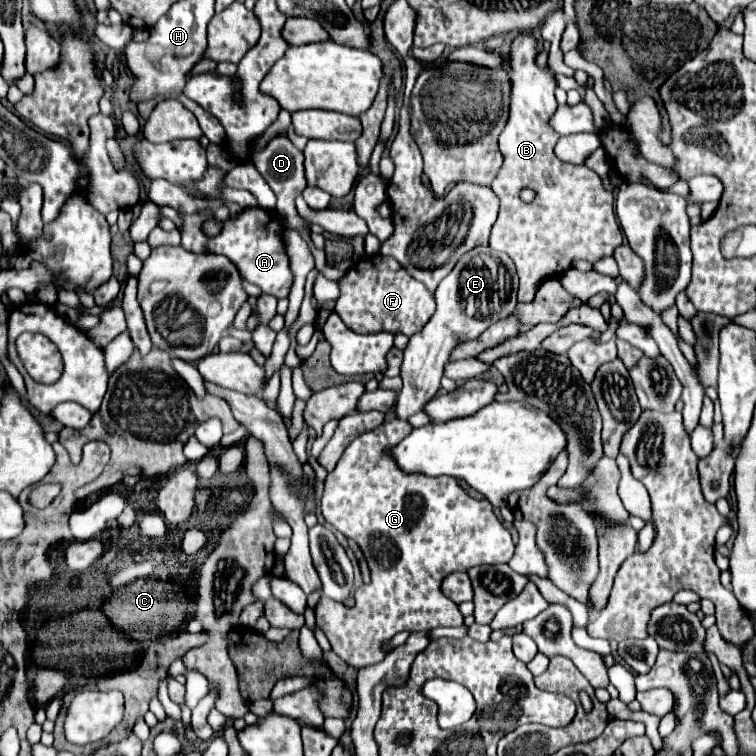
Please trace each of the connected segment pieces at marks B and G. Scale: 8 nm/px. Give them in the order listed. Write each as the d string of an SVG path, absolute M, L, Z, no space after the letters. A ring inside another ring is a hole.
M519 33L511 41L511 49L507 53L509 63L509 79L511 79L511 105L509 105L509 119L507 125L499 137L499 149L503 155L503 165L497 173L497 177L491 183L491 189L501 201L499 217L491 229L489 247L495 251L507 251L507 255L513 259L517 267L517 275L521 279L519 285L519 301L529 303L535 297L535 283L539 279L549 279L561 275L561 271L567 271L573 261L587 259L595 263L603 255L611 255L615 247L623 243L623 233L615 217L615 199L613 193L605 191L601 185L601 179L595 171L585 167L575 167L569 163L561 163L553 147L559 139L559 135L547 125L547 119L553 115L557 103L555 103L555 79L551 67L539 67L537 65L537 39L533 33ZM523 187L529 187L537 193L533 203L523 203L519 199L519 191Z
M393 405L390 410L385 413L383 425L377 427L377 429L373 429L373 431L367 431L365 435L359 435L359 437L343 451L343 455L341 455L337 467L335 467L335 469L327 475L327 479L325 479L325 491L323 491L323 499L321 499L323 517L325 517L327 523L331 523L337 531L341 531L345 537L351 537L351 539L361 547L361 551L363 551L363 555L365 555L365 559L367 559L369 571L371 571L371 583L369 583L369 585L363 585L363 587L359 587L359 589L355 591L355 605L353 605L351 609L345 609L343 603L333 601L333 599L329 599L329 597L323 595L323 597L319 599L319 603L315 605L315 619L317 619L317 625L325 631L325 635L327 635L327 639L329 639L333 651L335 651L343 661L347 661L349 665L359 667L359 669L361 669L361 667L367 667L367 665L371 665L371 663L379 663L379 661L387 655L385 651L381 651L381 643L383 643L385 639L391 639L391 637L393 637L395 633L399 633L399 631L429 631L429 629L433 629L433 627L461 627L461 625L463 625L463 615L459 613L457 605L455 605L451 599L447 599L445 595L441 595L441 589L439 589L439 587L441 587L441 581L443 581L449 573L469 571L469 569L473 569L473 567L477 567L477 565L507 563L507 561L513 557L513 549L515 549L509 531L507 531L507 529L503 527L503 523L495 517L491 503L489 503L489 501L479 501L479 499L469 497L469 495L459 487L457 479L453 479L453 477L433 477L433 479L429 479L427 475L405 475L403 471L397 471L397 467L393 467L393 461L383 453L383 449L389 447L389 445L393 445L393 443L399 443L409 431L411 431L411 425L396 417L395 405Z

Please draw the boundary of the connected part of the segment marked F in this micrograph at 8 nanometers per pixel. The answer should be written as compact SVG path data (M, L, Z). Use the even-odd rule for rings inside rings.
M371 255L357 261L339 281L339 297L335 305L337 315L355 333L391 331L407 337L415 335L435 313L435 299L423 283L415 281L399 263L389 255Z

